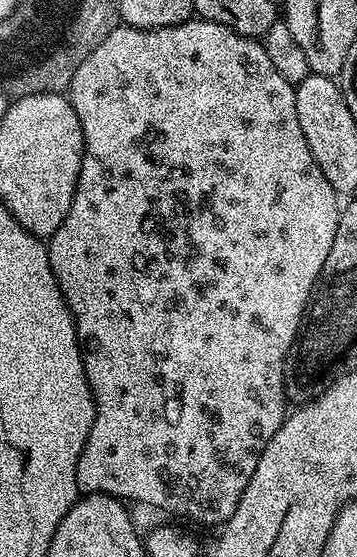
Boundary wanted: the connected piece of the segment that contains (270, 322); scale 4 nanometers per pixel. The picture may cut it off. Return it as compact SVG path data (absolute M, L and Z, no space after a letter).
M191 20L191 21L188 21L188 22L182 22L182 23L181 23L181 24L180 24L180 25L178 25L178 26L165 26L165 27L164 27L164 28L160 28L160 29L159 29L159 30L141 30L141 29L140 29L140 28L136 28L136 27L135 27L135 26L128 26L128 25L125 25L125 24L120 24L120 25L119 25L119 26L118 26L118 27L117 27L117 28L116 28L116 29L114 29L114 30L113 30L113 31L112 31L112 32L108 32L108 37L106 37L106 38L105 38L105 39L104 39L104 41L102 41L102 43L101 43L101 44L96 44L96 48L92 48L92 52L91 52L91 53L90 53L90 55L89 55L89 56L88 56L88 60L84 60L84 64L80 64L80 68L76 68L76 72L75 72L75 73L74 73L74 75L73 75L73 76L72 76L72 84L71 84L71 85L70 85L70 88L69 88L69 91L68 91L68 97L69 97L69 99L70 99L70 103L71 103L71 104L72 104L72 108L73 108L73 109L74 109L74 111L75 111L75 112L76 112L76 116L77 116L77 117L78 117L78 119L79 119L79 120L80 120L80 128L81 128L81 129L82 129L82 135L83 135L83 136L84 136L84 150L83 150L83 151L82 151L82 167L81 167L81 168L80 168L80 176L79 176L79 177L78 177L78 183L77 183L77 184L76 184L76 192L75 192L75 193L74 193L74 199L73 199L73 200L72 200L72 208L71 208L71 209L70 209L70 211L69 211L69 212L68 212L68 216L67 216L67 217L66 217L66 219L65 219L65 220L64 220L64 224L60 224L60 228L56 228L56 232L55 232L55 233L54 233L54 234L51 234L51 235L50 235L50 237L49 237L49 239L48 239L48 260L49 260L49 261L50 261L50 267L51 267L51 268L52 268L52 272L53 272L53 273L54 273L54 275L55 275L55 276L56 276L56 280L57 280L57 281L58 281L58 287L59 287L59 288L60 288L60 292L61 292L61 293L62 293L62 295L63 295L63 296L64 296L64 300L65 300L65 301L66 301L66 303L67 303L67 304L68 304L68 308L69 308L69 309L70 309L70 311L71 311L71 312L72 312L72 313L74 313L74 327L76 327L76 329L77 329L77 330L78 330L78 340L79 340L79 343L80 343L80 345L81 345L81 348L82 348L82 359L83 359L83 360L84 360L84 372L85 372L85 373L86 373L86 379L87 379L87 380L88 380L88 384L89 384L89 385L90 385L90 391L91 391L91 392L92 392L92 396L93 396L93 397L94 397L94 419L93 419L93 420L92 420L92 432L88 432L88 440L87 440L87 441L86 441L86 443L85 443L85 444L84 444L84 448L83 448L83 449L82 449L82 454L81 454L81 456L80 456L80 457L79 457L79 458L78 458L78 467L77 467L77 468L76 468L76 484L77 484L77 485L78 485L78 489L79 489L79 491L81 491L81 493L82 493L82 494L83 494L83 495L88 495L88 494L106 494L106 495L108 495L108 496L109 496L109 497L110 497L110 498L116 498L116 499L119 499L119 500L125 500L125 501L126 501L126 502L127 502L127 503L130 503L130 502L143 502L143 504L144 504L144 505L146 505L146 506L155 506L155 508L156 508L156 509L158 509L158 510L167 510L167 512L168 512L168 513L170 513L170 514L179 514L179 516L180 516L180 517L182 517L182 518L187 518L187 520L188 520L188 521L190 521L190 522L199 522L199 524L200 524L200 525L202 525L202 526L215 526L215 528L218 528L218 527L221 527L221 526L222 526L222 525L223 525L223 524L225 524L225 523L226 523L226 521L227 521L227 520L229 520L229 519L230 519L230 517L231 517L231 516L232 516L232 512L236 512L236 504L240 504L240 496L244 496L244 488L248 488L248 480L252 480L252 472L256 472L256 464L257 464L257 463L258 463L258 461L259 461L259 460L260 460L260 456L261 456L261 455L262 455L262 453L263 453L263 452L264 452L264 448L265 448L265 447L266 447L266 445L267 445L267 444L268 444L268 440L272 440L272 436L276 436L276 432L277 432L277 431L278 431L278 430L279 430L279 429L280 429L280 427L282 427L282 422L283 422L283 421L284 421L284 420L285 420L285 418L286 418L286 416L287 416L287 413L288 413L288 399L287 399L287 396L286 396L286 390L285 390L285 380L286 380L286 375L285 375L285 372L286 372L286 366L287 366L287 358L288 358L288 357L289 357L289 355L290 355L290 350L291 350L291 349L293 349L293 347L294 347L294 341L296 341L296 339L297 339L297 336L298 336L298 330L299 330L299 329L300 329L300 328L301 328L301 322L302 322L302 316L303 316L303 314L304 314L304 313L305 313L305 311L306 311L306 305L308 305L308 304L309 304L309 298L310 298L310 296L311 296L311 294L312 294L312 292L313 292L313 290L314 290L314 287L315 287L315 286L316 286L316 284L317 284L317 282L318 282L318 278L319 278L319 277L320 277L320 276L321 276L321 269L322 269L322 268L324 268L324 262L325 262L325 261L326 261L326 259L327 259L327 257L328 257L328 252L331 252L331 250L332 250L332 242L333 242L333 241L334 241L334 239L335 239L335 237L336 237L336 228L337 228L337 227L338 227L338 216L339 216L339 213L340 213L340 195L338 195L338 193L336 193L336 191L334 191L334 189L333 189L333 188L332 188L332 184L328 184L328 179L326 179L326 178L325 178L325 176L324 176L324 172L320 172L320 168L319 168L319 167L318 167L318 165L317 165L317 164L316 164L316 160L315 160L315 159L314 159L314 157L313 157L313 156L312 156L312 152L311 152L311 151L310 151L310 149L309 149L309 148L308 148L308 140L304 140L304 131L303 131L303 130L301 130L301 128L300 128L300 120L299 120L299 118L297 118L297 117L296 117L296 96L295 96L295 95L294 95L294 87L295 87L295 83L293 83L293 82L289 82L289 81L288 81L288 80L284 80L284 76L280 76L280 72L276 72L276 67L274 67L274 66L273 66L273 65L272 65L272 60L268 60L268 52L264 52L264 48L263 48L263 47L262 47L262 44L261 44L261 41L259 41L259 39L257 39L257 38L245 38L245 37L244 37L244 35L242 35L242 34L237 34L237 33L236 33L236 32L232 32L232 28L228 28L228 27L227 27L227 26L225 26L225 25L224 25L224 24L216 24L216 23L215 23L215 22L204 22L204 21L201 21L201 20Z

